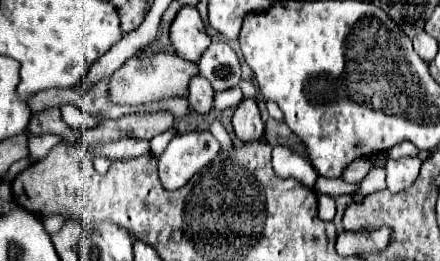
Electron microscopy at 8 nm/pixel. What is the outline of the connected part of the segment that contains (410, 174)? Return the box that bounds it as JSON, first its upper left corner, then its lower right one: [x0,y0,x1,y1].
[387,158,421,192]

